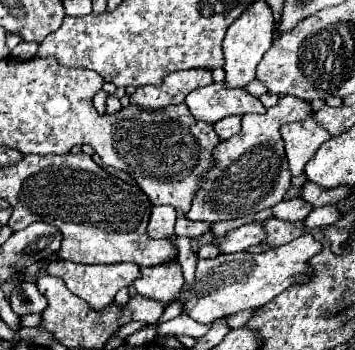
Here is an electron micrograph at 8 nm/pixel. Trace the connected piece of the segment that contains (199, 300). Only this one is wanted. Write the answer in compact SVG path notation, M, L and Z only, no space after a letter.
M305 234L263 254L237 252L219 254L215 260L199 260L195 270L195 284L189 292L181 290L177 300L185 302L185 314L201 324L213 324L217 318L237 314L239 310L261 308L269 304L269 300L277 298L285 286L305 284L305 280L309 280L309 260L317 252L321 252L321 240Z

